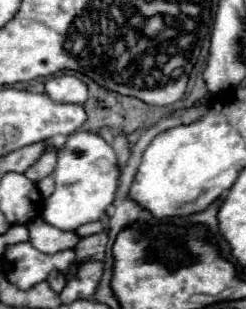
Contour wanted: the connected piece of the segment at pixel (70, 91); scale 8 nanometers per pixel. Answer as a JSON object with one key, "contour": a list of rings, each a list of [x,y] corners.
{"contour":[[[61,75],[45,81],[45,93],[57,103],[81,105],[87,101],[87,85],[75,75]]]}

